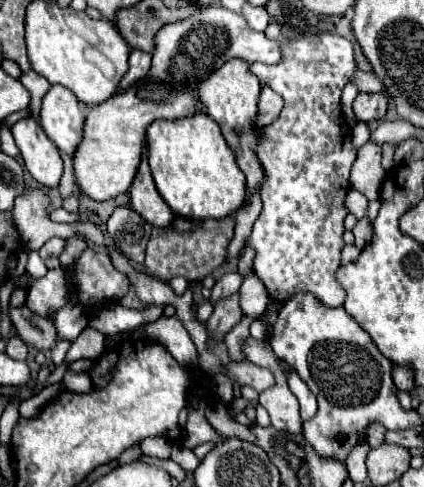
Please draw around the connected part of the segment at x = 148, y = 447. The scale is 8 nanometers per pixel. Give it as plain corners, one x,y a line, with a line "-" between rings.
146,438
142,444
140,444
142,452
146,456
154,456
154,458
170,458
170,452
172,452
172,442
168,442
166,438

